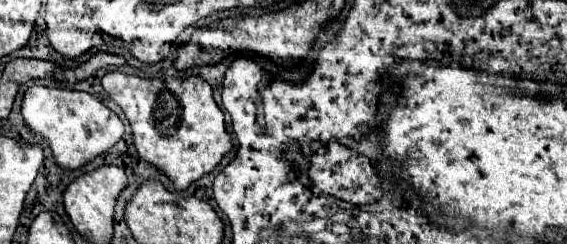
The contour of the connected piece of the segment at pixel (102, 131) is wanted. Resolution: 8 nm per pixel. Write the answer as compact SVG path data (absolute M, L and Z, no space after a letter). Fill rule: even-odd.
M34 85L24 93L22 117L34 133L46 137L56 163L64 169L78 169L92 157L106 153L114 143L120 141L124 133L120 117L100 99L84 91Z

